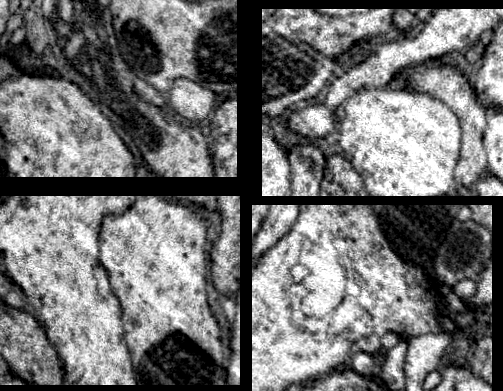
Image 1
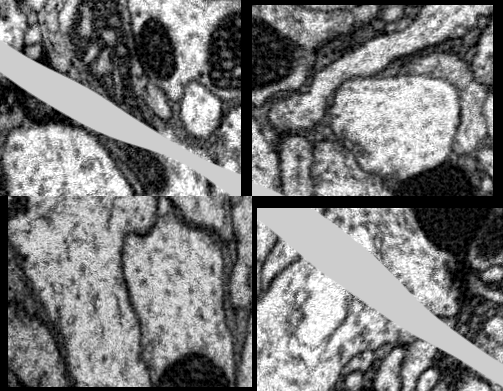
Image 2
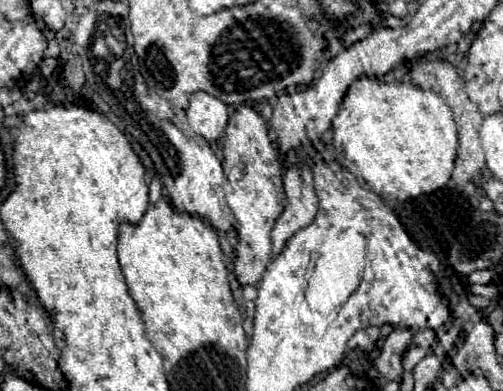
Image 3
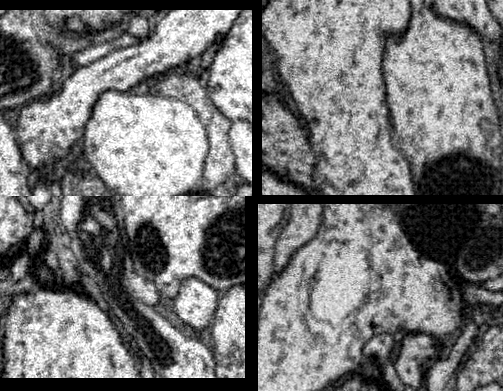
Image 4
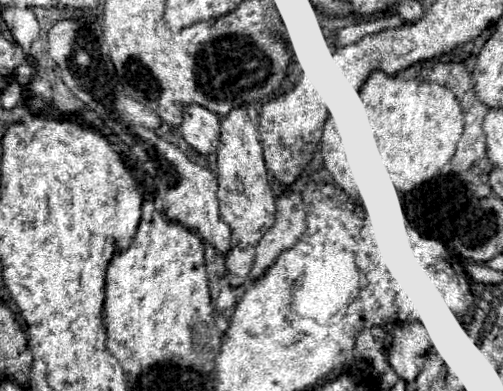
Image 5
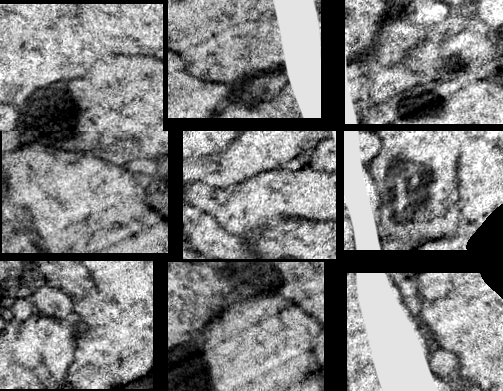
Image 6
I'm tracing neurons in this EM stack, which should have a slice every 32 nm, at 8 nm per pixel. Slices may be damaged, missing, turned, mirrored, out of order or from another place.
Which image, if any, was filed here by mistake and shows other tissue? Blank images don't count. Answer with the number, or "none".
none

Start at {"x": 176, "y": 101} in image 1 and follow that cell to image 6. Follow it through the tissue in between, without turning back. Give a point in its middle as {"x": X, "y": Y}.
{"x": 331, "y": 156}

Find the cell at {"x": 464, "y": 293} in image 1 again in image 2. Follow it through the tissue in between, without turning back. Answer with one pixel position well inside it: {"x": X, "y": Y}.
{"x": 494, "y": 275}

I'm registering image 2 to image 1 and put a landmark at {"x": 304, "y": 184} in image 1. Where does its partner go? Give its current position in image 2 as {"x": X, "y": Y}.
{"x": 294, "y": 168}

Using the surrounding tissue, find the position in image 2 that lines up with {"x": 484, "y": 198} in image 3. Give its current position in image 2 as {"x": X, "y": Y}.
{"x": 486, "y": 175}

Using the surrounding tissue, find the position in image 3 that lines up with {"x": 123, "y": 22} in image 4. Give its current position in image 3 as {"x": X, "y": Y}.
{"x": 384, "y": 4}

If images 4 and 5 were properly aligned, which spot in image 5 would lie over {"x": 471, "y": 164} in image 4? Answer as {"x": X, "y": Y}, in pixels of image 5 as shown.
{"x": 182, "y": 369}

